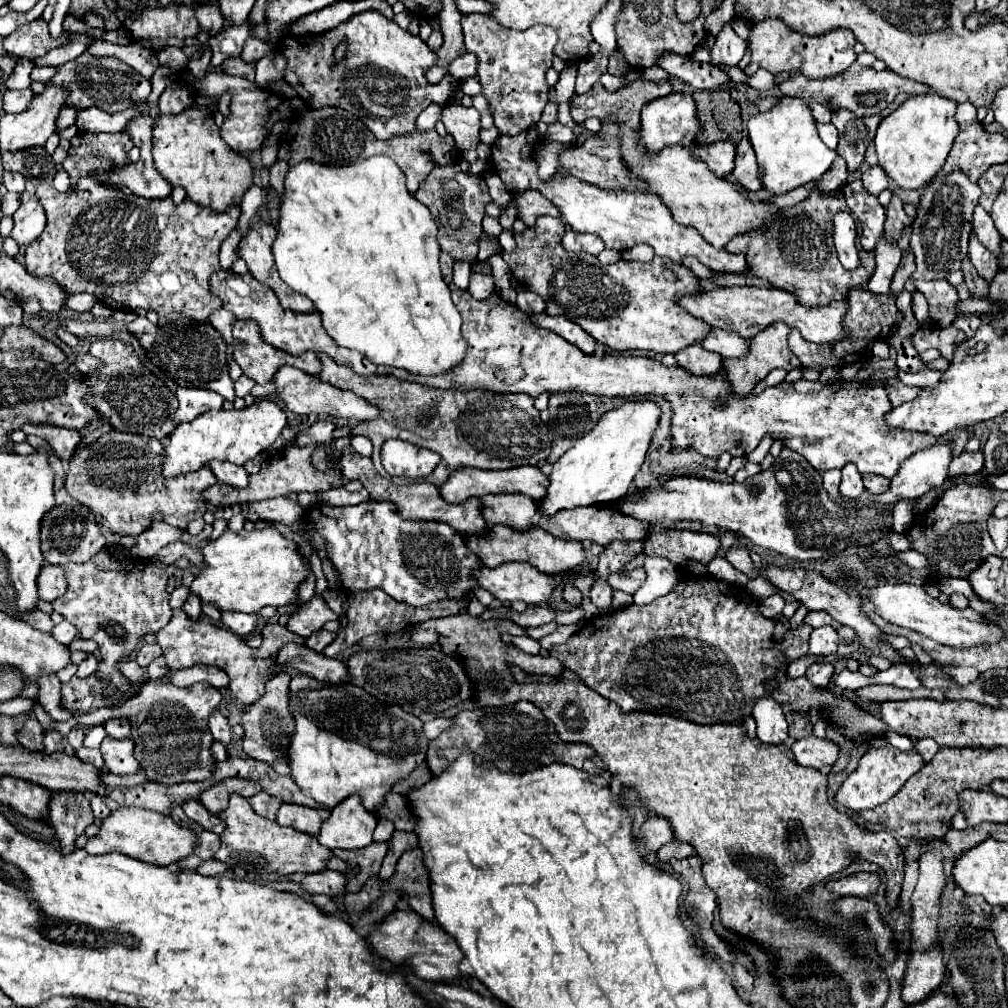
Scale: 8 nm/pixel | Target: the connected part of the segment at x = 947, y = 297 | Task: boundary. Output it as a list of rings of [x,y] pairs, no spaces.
[[[944,279],[918,281],[916,287],[918,287],[918,291],[924,293],[928,305],[930,305],[930,319],[942,327],[950,325],[954,321],[954,307],[958,303],[956,289]]]

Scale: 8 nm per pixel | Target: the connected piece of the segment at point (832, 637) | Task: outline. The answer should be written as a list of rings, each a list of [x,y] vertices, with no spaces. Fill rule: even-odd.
[[[824,625],[812,631],[810,635],[810,655],[814,657],[826,657],[838,651],[838,633],[832,625]]]

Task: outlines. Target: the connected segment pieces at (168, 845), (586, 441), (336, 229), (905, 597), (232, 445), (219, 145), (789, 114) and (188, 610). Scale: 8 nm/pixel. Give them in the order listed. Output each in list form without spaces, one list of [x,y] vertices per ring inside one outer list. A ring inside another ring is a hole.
[[[118,807],[102,821],[98,835],[88,839],[84,851],[88,851],[90,855],[104,855],[116,851],[150,865],[170,865],[192,855],[194,847],[196,847],[194,833],[180,827],[170,817],[138,807]]]
[[[630,401],[608,411],[608,415],[604,415],[588,435],[574,443],[574,447],[554,463],[552,473],[548,475],[548,493],[536,503],[538,511],[552,517],[562,509],[590,507],[596,503],[608,505],[624,499],[634,475],[642,467],[658,419],[660,409],[652,401]]]
[[[370,157],[362,163],[346,165],[346,167],[330,167],[330,165],[318,165],[310,161],[302,161],[294,165],[288,175],[286,175],[286,193],[280,201],[280,223],[278,223],[278,237],[274,241],[272,253],[276,259],[276,267],[280,277],[284,279],[286,285],[290,285],[294,291],[306,295],[312,299],[316,311],[322,317],[324,329],[332,335],[332,339],[346,347],[364,353],[372,363],[376,365],[390,365],[390,367],[400,367],[406,369],[408,373],[416,375],[440,375],[452,367],[456,367],[464,357],[466,357],[466,341],[460,335],[460,325],[462,317],[456,309],[456,305],[450,299],[450,289],[442,277],[440,271],[440,245],[438,245],[438,223],[432,217],[430,209],[422,205],[414,195],[406,191],[406,177],[402,175],[400,167],[390,159],[390,157]]]
[[[880,583],[872,589],[860,591],[862,597],[868,597],[870,603],[874,603],[876,613],[888,621],[896,623],[900,627],[918,631],[938,643],[950,645],[950,647],[970,647],[972,643],[994,643],[998,639],[998,625],[982,621],[982,617],[972,609],[954,609],[950,605],[942,605],[938,599],[930,597],[924,587],[920,585],[908,585],[908,583]]]
[[[258,399],[254,405],[244,407],[240,411],[236,409],[208,411],[190,423],[180,423],[174,429],[174,433],[164,441],[166,449],[162,455],[164,457],[162,475],[174,477],[180,473],[196,471],[208,465],[212,459],[244,465],[248,459],[254,459],[256,455],[264,453],[280,437],[284,427],[286,427],[286,413],[278,403],[270,399]]]
[[[188,107],[178,115],[160,115],[152,131],[152,155],[154,167],[170,185],[184,187],[190,201],[204,203],[204,207],[214,207],[214,211],[224,211],[230,203],[240,203],[244,191],[252,185],[250,161],[226,147],[212,113],[200,107]]]
[[[782,97],[772,111],[750,117],[748,139],[754,147],[760,167],[762,189],[774,195],[784,195],[796,187],[820,179],[838,155],[836,151],[830,151],[818,137],[816,123],[808,105],[802,99],[794,97]]]
[[[190,595],[182,609],[184,609],[184,613],[186,613],[190,619],[194,619],[194,621],[198,621],[198,619],[202,617],[202,603],[198,603],[198,595]]]

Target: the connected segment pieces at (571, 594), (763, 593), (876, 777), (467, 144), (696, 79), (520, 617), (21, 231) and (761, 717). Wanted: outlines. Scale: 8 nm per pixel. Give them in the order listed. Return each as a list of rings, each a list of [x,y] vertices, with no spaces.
[[[566,585],[566,587],[562,589],[562,599],[564,599],[566,603],[578,607],[580,601],[582,601],[582,593],[580,593],[578,589],[574,589],[574,585]]]
[[[757,577],[749,580],[745,588],[749,594],[758,599],[763,599],[774,594],[780,594],[780,597],[782,597],[786,603],[792,601],[792,597],[790,597],[786,591],[774,587],[774,585],[769,581],[766,581],[764,577]]]
[[[872,747],[866,751],[866,755],[860,759],[858,767],[854,773],[848,775],[848,779],[840,785],[836,793],[836,803],[852,809],[852,811],[866,811],[882,805],[890,797],[894,797],[900,787],[924,765],[922,755],[912,749],[912,751],[900,751],[896,747]]]
[[[459,103],[444,106],[442,121],[446,125],[446,131],[454,137],[456,147],[460,149],[462,157],[472,165],[476,155],[476,145],[480,143],[478,131],[480,131],[480,113],[476,109],[466,109]]]
[[[664,51],[658,61],[658,67],[662,67],[672,77],[678,77],[680,81],[692,85],[694,89],[718,89],[724,83],[730,83],[730,77],[724,71],[714,71],[710,63],[698,63],[690,59],[690,55],[676,55],[672,51]]]
[[[498,607],[502,611],[502,617],[508,617],[512,619],[516,625],[520,627],[540,627],[544,623],[550,623],[554,621],[556,617],[556,611],[548,609],[548,607],[528,607],[524,613],[516,613],[512,609],[506,609],[506,607]]]
[[[24,191],[20,195],[20,203],[22,205],[14,213],[14,229],[10,237],[20,245],[20,253],[24,253],[24,247],[28,247],[44,231],[46,215],[36,195],[30,195]]]
[[[762,697],[754,703],[752,717],[756,721],[756,735],[762,743],[784,743],[788,739],[788,723],[782,713],[782,705],[772,697]]]

